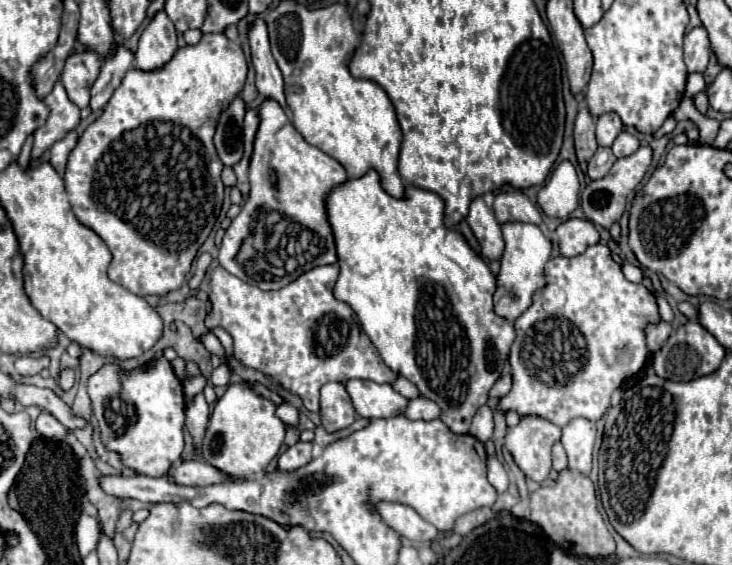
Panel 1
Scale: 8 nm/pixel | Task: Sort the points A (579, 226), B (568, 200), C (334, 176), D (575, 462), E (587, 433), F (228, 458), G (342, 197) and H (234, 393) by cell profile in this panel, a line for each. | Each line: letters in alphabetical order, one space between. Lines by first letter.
A
B
C
D E
F H
G

